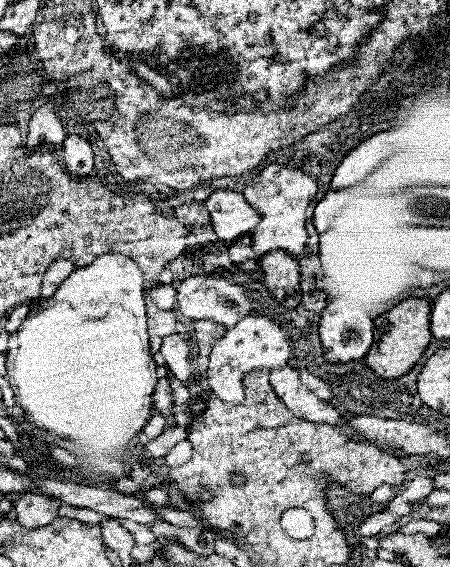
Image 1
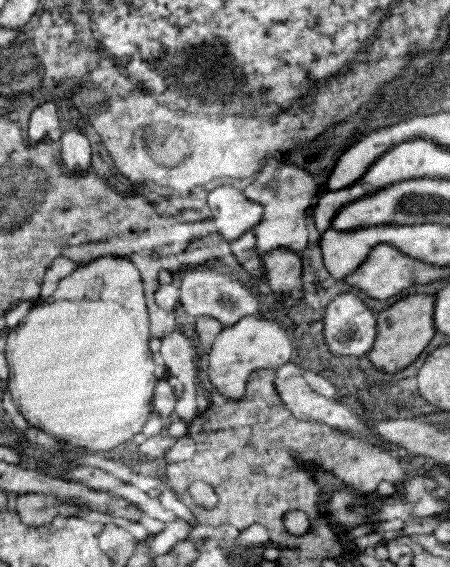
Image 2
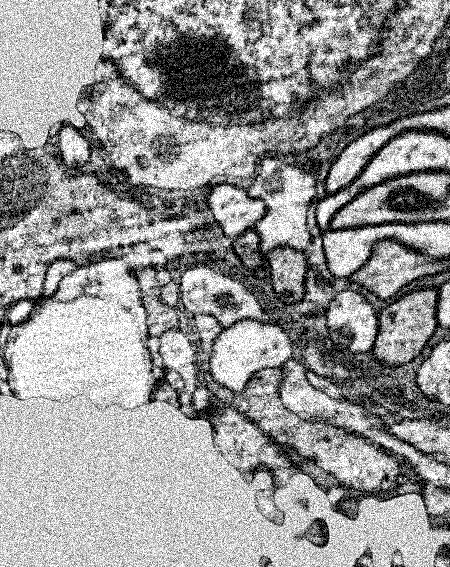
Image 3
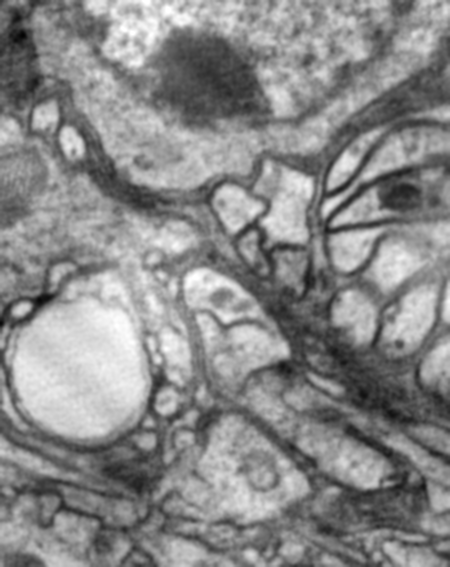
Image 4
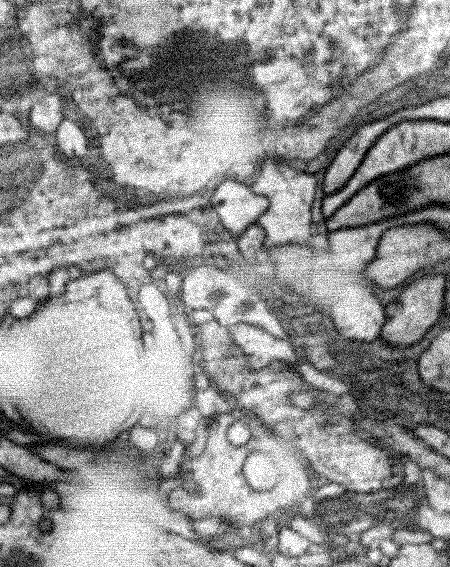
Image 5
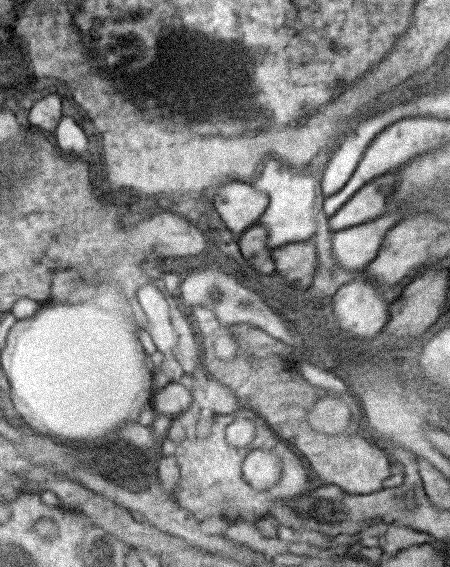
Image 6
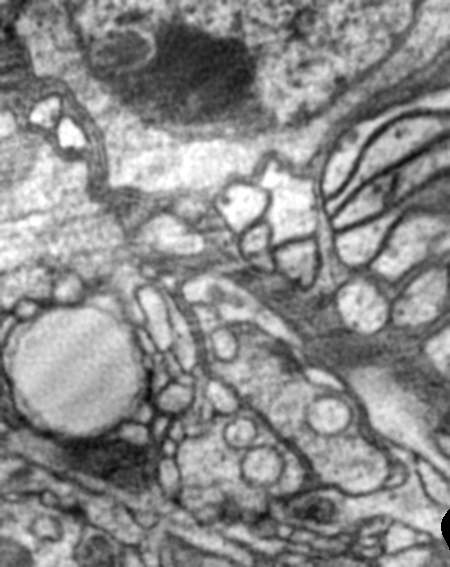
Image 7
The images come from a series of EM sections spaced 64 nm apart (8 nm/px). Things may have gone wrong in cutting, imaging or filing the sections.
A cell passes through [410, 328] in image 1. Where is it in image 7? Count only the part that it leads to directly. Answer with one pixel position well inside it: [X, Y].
[427, 298]

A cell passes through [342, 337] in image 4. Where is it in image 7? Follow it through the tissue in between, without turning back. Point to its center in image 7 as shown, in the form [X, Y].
[364, 309]

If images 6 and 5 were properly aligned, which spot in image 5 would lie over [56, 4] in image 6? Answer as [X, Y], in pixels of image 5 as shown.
[56, 4]

